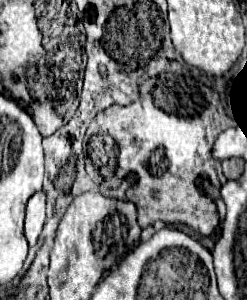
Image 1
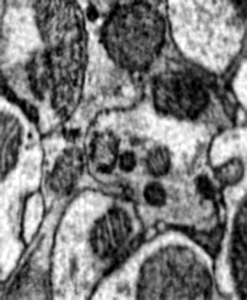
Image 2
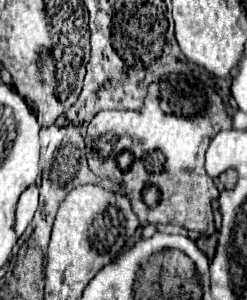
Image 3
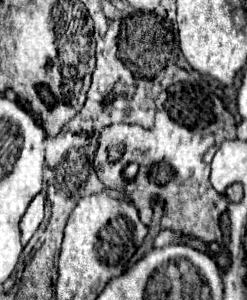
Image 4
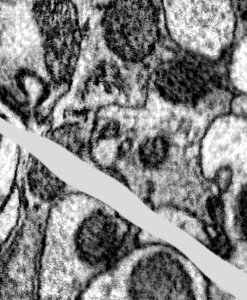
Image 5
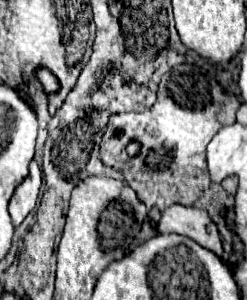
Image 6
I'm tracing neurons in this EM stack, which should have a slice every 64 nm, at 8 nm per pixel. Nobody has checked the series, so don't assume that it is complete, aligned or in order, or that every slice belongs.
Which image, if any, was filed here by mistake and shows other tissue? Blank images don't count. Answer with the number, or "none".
none

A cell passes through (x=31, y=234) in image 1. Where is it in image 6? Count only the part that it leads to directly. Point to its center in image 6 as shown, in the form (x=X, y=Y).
(x=24, y=199)

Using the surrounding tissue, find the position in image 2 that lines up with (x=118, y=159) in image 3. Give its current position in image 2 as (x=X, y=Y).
(x=120, y=161)

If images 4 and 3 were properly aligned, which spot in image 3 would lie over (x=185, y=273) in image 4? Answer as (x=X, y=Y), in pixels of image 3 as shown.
(x=176, y=263)

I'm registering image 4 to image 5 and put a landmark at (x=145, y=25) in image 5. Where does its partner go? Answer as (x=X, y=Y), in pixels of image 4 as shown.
(x=160, y=42)

